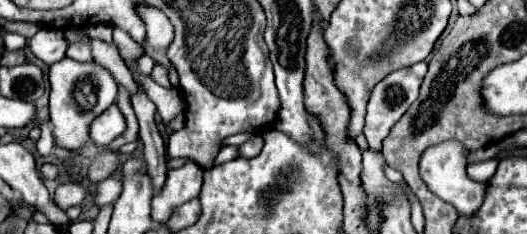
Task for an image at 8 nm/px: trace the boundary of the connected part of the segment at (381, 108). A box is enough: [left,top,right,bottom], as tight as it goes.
[363,62,427,150]

